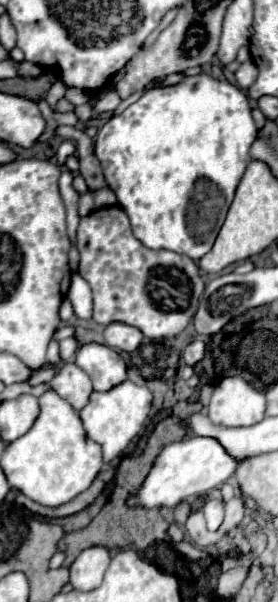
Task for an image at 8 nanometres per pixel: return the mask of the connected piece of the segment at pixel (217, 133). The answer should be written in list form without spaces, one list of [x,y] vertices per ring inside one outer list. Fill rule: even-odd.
[[[200,73],[194,77],[184,77],[172,87],[150,89],[120,117],[108,119],[96,137],[96,157],[102,163],[108,187],[116,193],[120,207],[130,217],[136,239],[140,239],[150,249],[170,249],[198,261],[212,249],[212,243],[234,199],[234,191],[250,161],[250,147],[256,137],[258,129],[252,119],[248,97],[226,79],[220,81],[206,73]],[[206,177],[210,177],[210,221],[194,221],[192,233],[186,219],[190,193],[194,191],[196,181]],[[216,203],[220,203],[218,225],[214,217]]]

